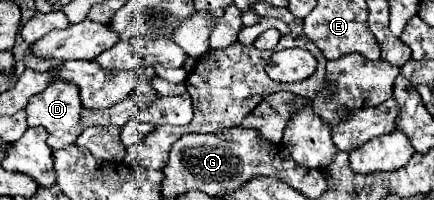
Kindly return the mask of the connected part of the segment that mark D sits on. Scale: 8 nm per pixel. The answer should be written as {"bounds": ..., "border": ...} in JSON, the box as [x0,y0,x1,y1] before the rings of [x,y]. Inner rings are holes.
{"bounds":[26,80,84,150],"border":[[[52,80],[48,84],[48,88],[36,96],[30,98],[28,106],[26,106],[26,114],[28,114],[28,126],[44,126],[48,130],[48,146],[52,150],[64,148],[68,144],[74,144],[76,138],[84,132],[84,126],[78,122],[80,118],[80,90],[78,86],[66,82],[66,80]]]}

